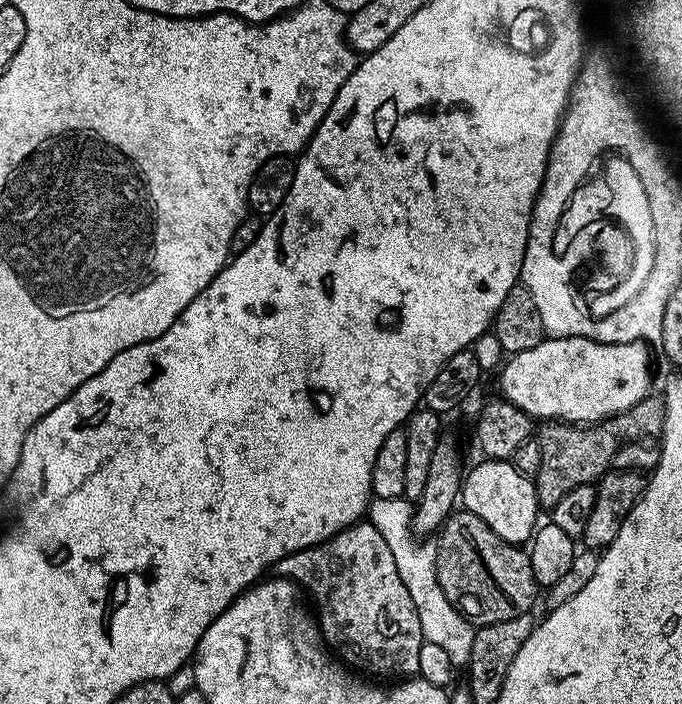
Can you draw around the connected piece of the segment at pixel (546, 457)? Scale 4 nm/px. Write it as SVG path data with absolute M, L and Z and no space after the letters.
M649 394L630 410L609 416L599 424L581 426L563 422L548 422L539 429L538 439L542 450L542 462L534 477L536 503L541 509L551 510L574 486L595 485L596 481L612 468L612 455L620 444L628 440L646 440L659 437L664 426L664 402L659 395Z

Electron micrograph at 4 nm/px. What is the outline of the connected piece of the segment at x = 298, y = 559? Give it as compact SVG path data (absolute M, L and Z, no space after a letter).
M352 524L320 544L298 550L279 560L274 572L277 577L290 578L307 595L308 592L312 595L320 635L324 637L327 647L339 653L353 669L361 673L373 672L376 676L396 676L392 678L412 678L417 675L418 650L422 650L425 642L422 622L418 622L418 610L414 610L414 601L410 599L410 590L406 590L398 574L398 566L394 566L394 554L390 554L386 538L378 534L373 524Z

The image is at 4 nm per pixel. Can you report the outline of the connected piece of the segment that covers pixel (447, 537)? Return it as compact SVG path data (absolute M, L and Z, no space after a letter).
M463 510L453 511L440 526L440 531L434 540L436 550L436 573L438 574L438 586L442 586L442 594L446 594L446 598L450 598L452 605L465 616L473 626L482 624L493 624L494 622L506 622L506 618L514 618L523 612L532 612L534 606L532 603L536 600L536 592L538 593L538 585L534 578L534 572L530 570L530 558L527 551L523 547L507 544L504 540L498 538L498 534L494 534L494 530L490 530L490 526L486 526L486 522L482 522L482 518L478 518L478 514L470 514Z

